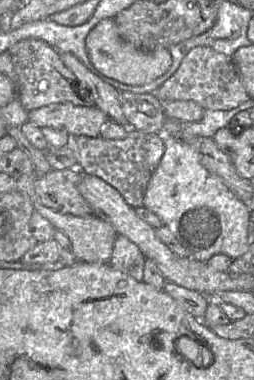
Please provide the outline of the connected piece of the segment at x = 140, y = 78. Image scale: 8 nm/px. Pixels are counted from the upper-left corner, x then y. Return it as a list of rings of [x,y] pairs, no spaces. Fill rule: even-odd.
[[[113,18],[101,20],[87,35],[86,51],[92,65],[104,76],[126,85],[144,85],[162,76],[170,67],[172,57],[167,48],[159,48],[152,52],[136,49],[124,41]]]

